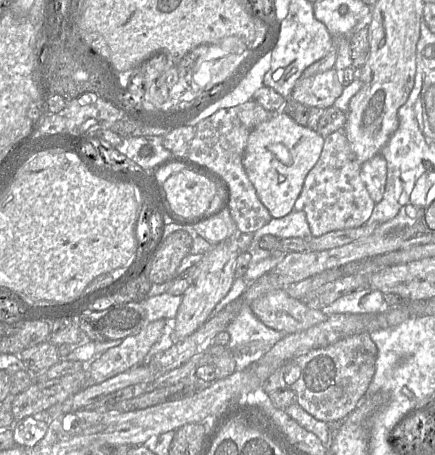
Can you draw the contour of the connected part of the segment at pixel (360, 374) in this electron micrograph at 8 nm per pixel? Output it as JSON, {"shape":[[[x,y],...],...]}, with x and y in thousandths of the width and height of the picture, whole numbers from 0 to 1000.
{"shape":[[[844,727],[814,734],[793,743],[786,743],[754,760],[715,769],[701,778],[687,780],[653,800],[648,800],[641,809],[637,809],[607,840],[602,848],[602,857],[621,866],[628,859],[644,855],[667,855],[678,862],[683,870],[683,886],[710,910],[715,910],[722,919],[752,927],[759,934],[770,934],[784,930],[828,886],[834,870],[841,866],[851,842],[855,840],[862,813],[864,813],[864,796],[867,796],[867,763],[862,754],[855,749],[851,741],[851,732]]]}

